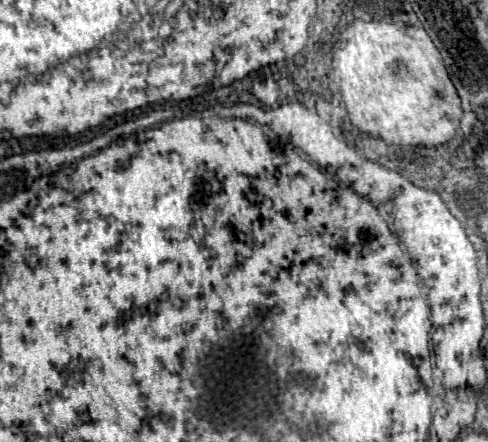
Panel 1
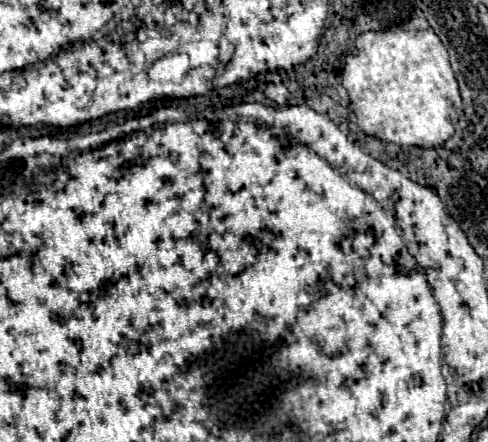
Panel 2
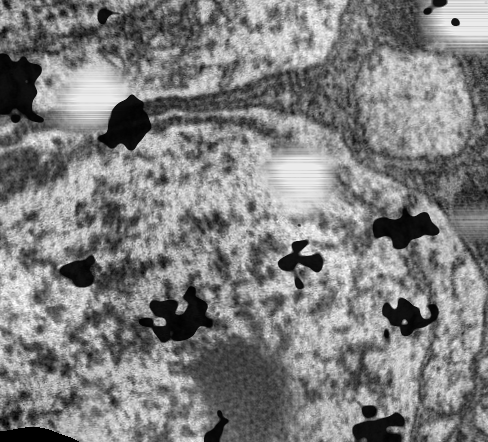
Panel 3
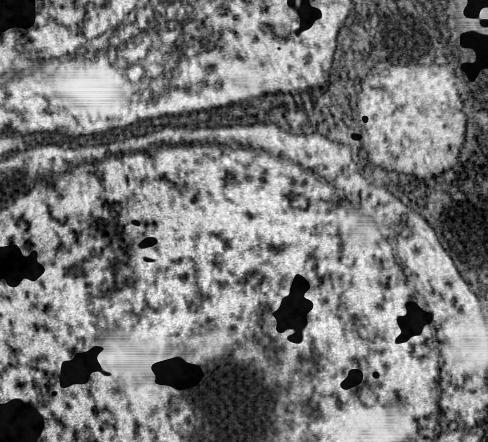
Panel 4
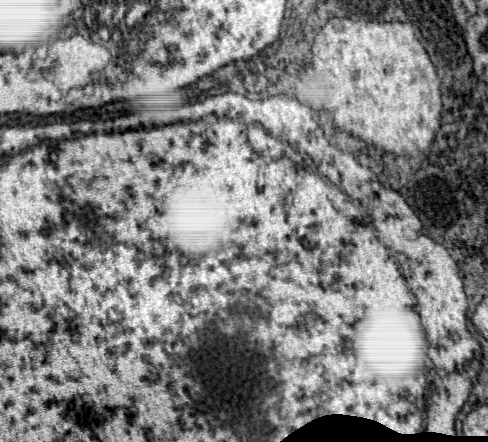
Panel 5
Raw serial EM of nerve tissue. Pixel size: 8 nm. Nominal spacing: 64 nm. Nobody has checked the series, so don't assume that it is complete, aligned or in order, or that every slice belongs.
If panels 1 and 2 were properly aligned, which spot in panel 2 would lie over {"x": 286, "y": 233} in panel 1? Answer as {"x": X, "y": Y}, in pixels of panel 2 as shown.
{"x": 295, "y": 233}

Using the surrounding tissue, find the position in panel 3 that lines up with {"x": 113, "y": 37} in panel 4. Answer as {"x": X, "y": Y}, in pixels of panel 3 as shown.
{"x": 124, "y": 24}

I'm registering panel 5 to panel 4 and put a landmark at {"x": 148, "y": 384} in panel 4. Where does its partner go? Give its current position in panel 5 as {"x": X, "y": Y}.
{"x": 138, "y": 357}

